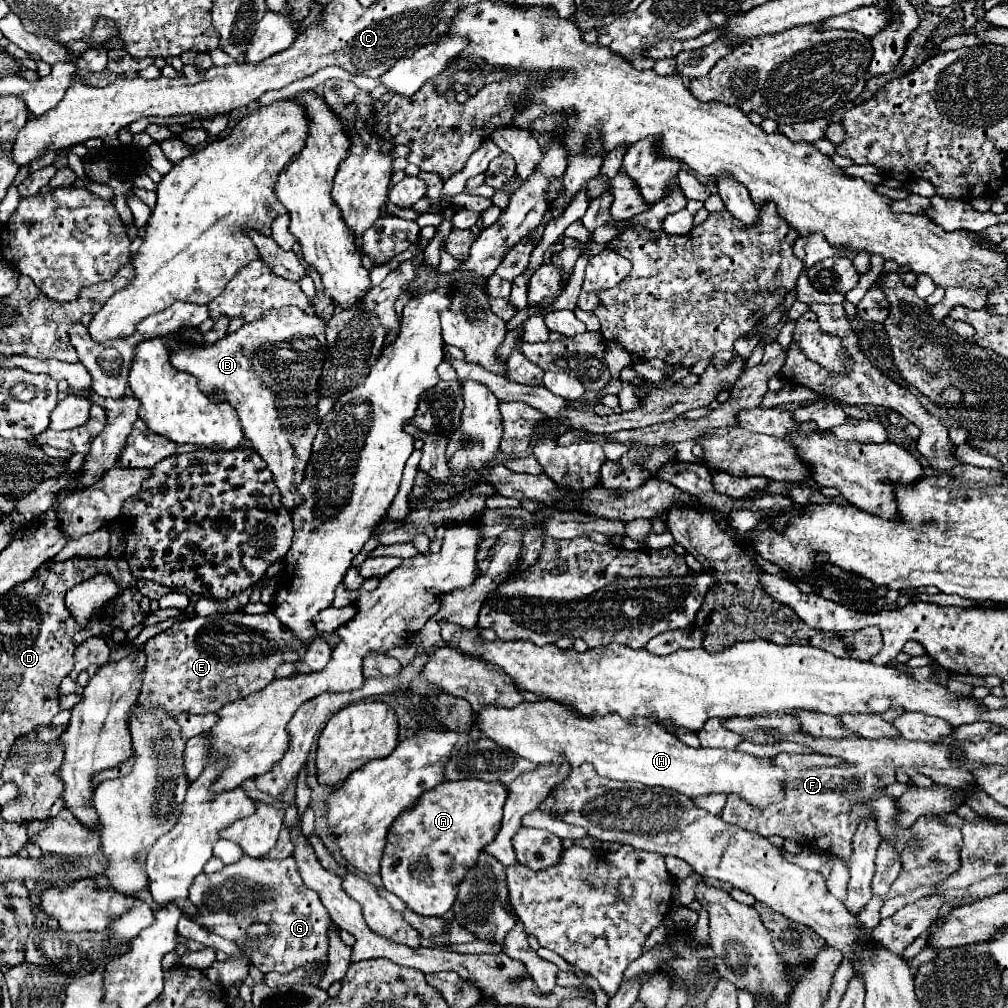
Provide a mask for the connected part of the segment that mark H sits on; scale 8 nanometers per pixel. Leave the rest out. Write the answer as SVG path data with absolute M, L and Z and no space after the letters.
M547 699L521 703L513 709L481 709L477 719L485 737L537 765L561 765L567 761L571 767L579 767L591 763L607 779L639 781L649 787L661 785L691 799L711 793L739 795L755 809L765 809L785 799L785 769L775 765L771 757L755 757L731 749L693 749L669 735L663 725L629 725L617 713L609 717L577 717L565 705Z

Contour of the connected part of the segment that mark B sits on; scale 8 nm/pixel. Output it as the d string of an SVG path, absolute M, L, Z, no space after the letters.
M281 307L265 313L253 323L245 323L231 335L225 335L217 345L203 345L195 349L183 349L171 355L171 363L185 373L199 379L199 387L205 393L219 391L215 399L231 403L241 419L243 435L253 443L253 449L263 457L273 479L281 491L281 501L287 509L293 509L301 497L297 497L295 487L301 483L305 465L311 457L311 443L317 431L317 377L321 373L327 353L325 323L317 315L303 315L297 307Z

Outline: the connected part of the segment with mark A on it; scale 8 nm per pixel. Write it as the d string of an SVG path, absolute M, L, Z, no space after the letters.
M481 779L445 781L437 789L423 793L419 805L415 805L409 813L403 813L389 829L387 847L381 861L381 877L385 889L403 899L413 913L427 917L443 917L457 899L457 885L467 877L469 869L477 865L485 845L489 845L493 837L497 837L507 797L509 791L503 783L487 783Z

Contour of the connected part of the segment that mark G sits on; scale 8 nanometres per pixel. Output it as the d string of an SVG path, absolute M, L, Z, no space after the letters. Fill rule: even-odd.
M243 855L237 863L225 865L217 873L201 873L189 889L189 899L199 909L199 919L195 921L243 947L261 973L291 973L301 967L313 977L323 977L333 921L317 893L305 887L293 857L251 859ZM255 923L265 923L269 933L249 939L247 929Z

